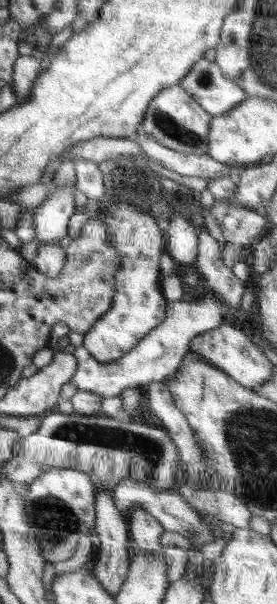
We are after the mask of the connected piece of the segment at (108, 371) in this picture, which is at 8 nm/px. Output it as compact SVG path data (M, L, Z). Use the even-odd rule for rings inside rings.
M207 285L204 293L195 300L184 300L172 302L167 309L166 317L160 325L157 325L152 331L149 331L124 357L115 359L110 363L98 361L84 346L74 349L74 355L77 359L77 368L71 381L77 391L91 391L103 397L114 397L124 388L142 387L152 381L164 381L170 374L176 373L178 366L182 363L183 357L189 351L189 345L192 339L206 331L223 324L224 318L224 300Z

